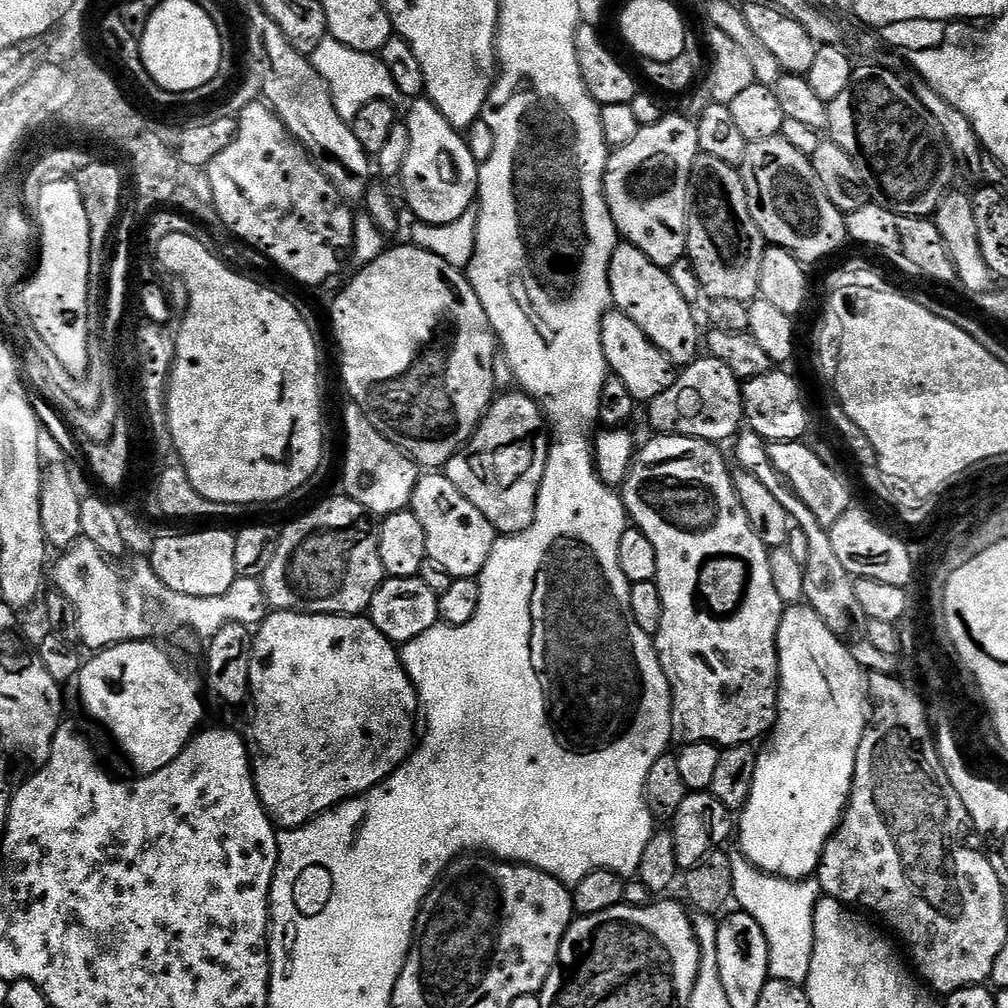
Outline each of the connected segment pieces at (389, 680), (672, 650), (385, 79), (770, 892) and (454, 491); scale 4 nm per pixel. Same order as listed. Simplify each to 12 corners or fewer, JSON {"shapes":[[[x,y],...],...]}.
{"shapes":[[[367,615],[252,641],[273,825],[378,786],[422,705]],[[711,440],[622,485],[677,745],[776,726],[785,604]],[[329,38],[310,59],[344,120],[400,96],[379,55]],[[731,857],[732,895],[766,934],[769,977],[807,985],[819,879]],[[424,474],[410,505],[428,559],[476,578],[498,539],[444,474]]]}

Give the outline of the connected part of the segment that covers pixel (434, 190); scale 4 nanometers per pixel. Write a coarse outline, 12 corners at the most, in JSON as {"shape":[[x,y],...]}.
{"shape":[[427,98],[408,108],[406,208],[446,224],[474,204],[480,165]]}

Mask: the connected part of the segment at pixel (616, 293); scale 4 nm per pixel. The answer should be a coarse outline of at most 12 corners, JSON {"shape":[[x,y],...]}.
{"shape":[[617,243],[615,311],[677,366],[698,358],[702,329],[671,271]]}

